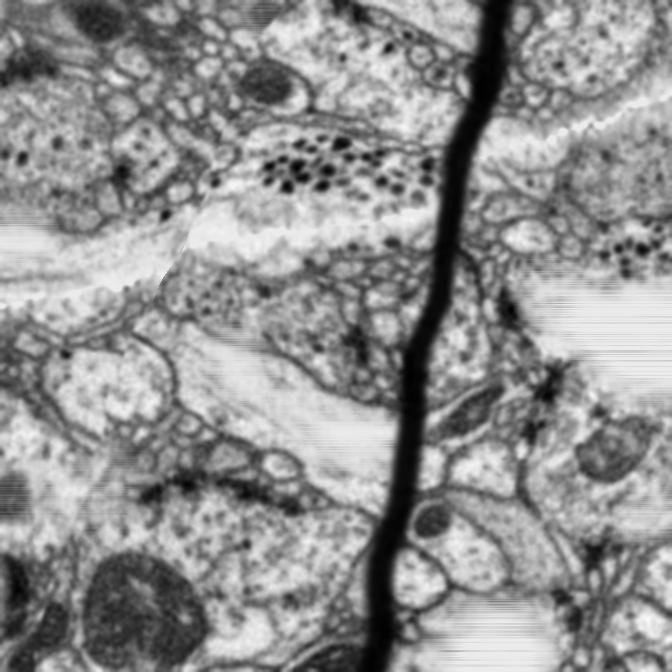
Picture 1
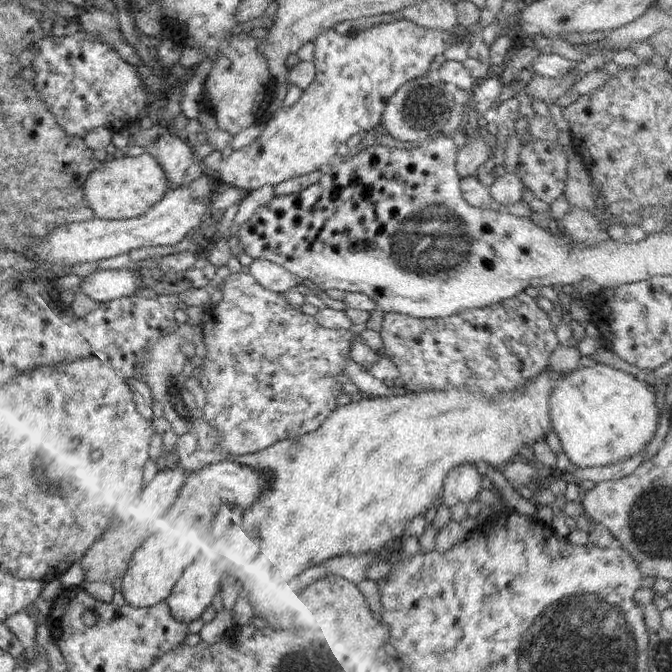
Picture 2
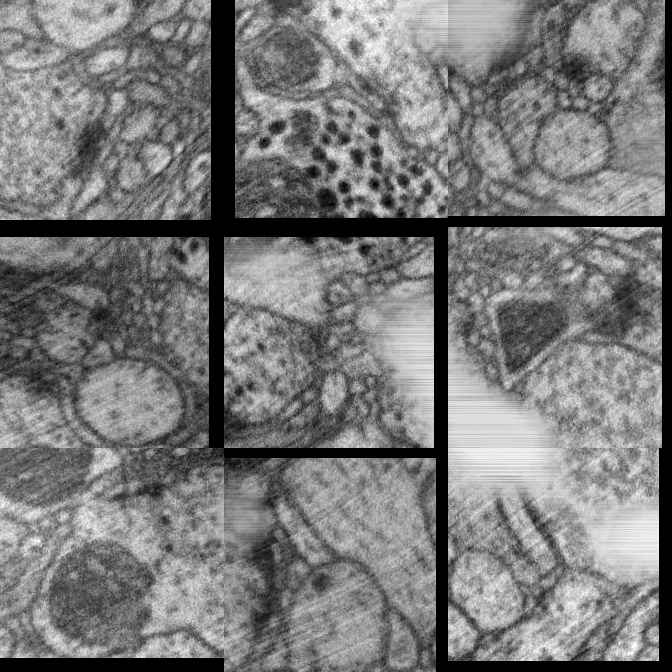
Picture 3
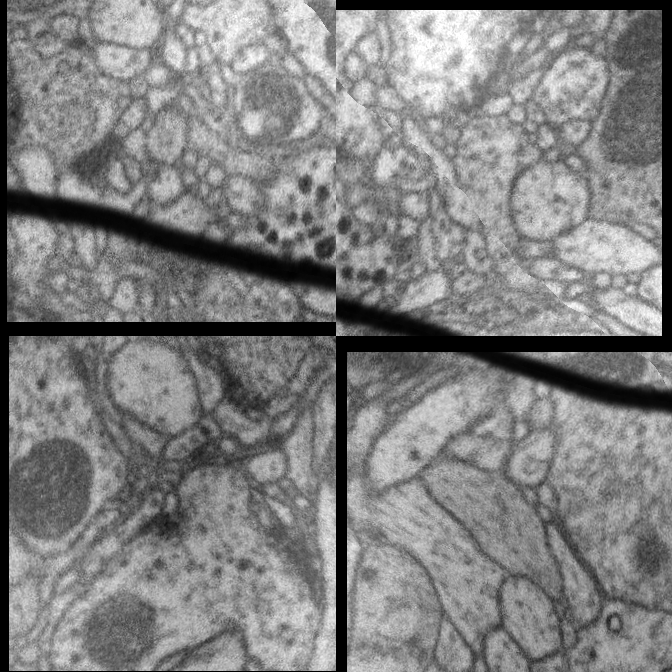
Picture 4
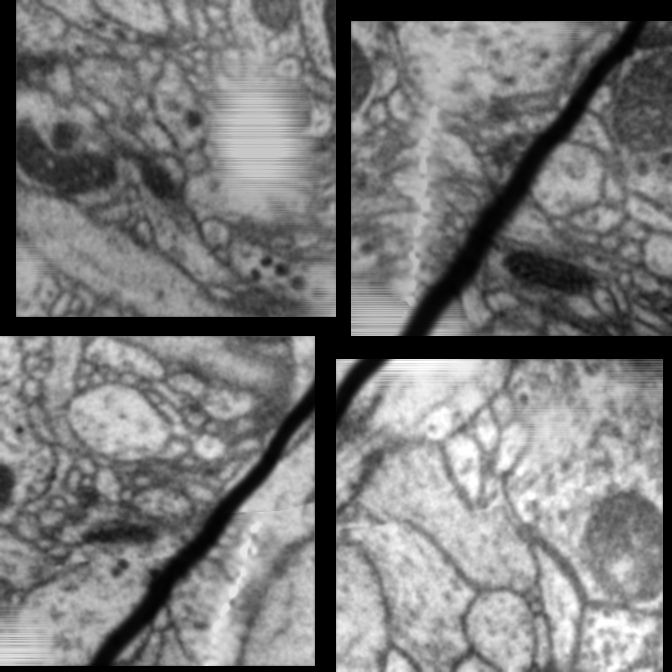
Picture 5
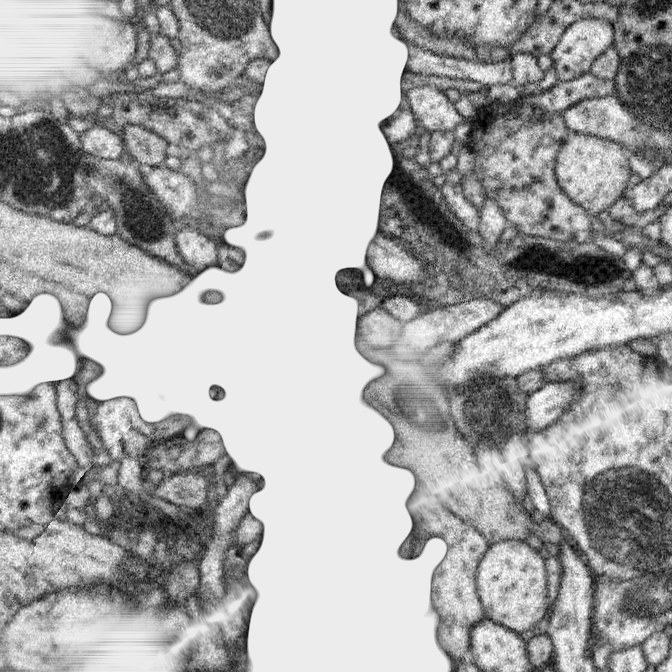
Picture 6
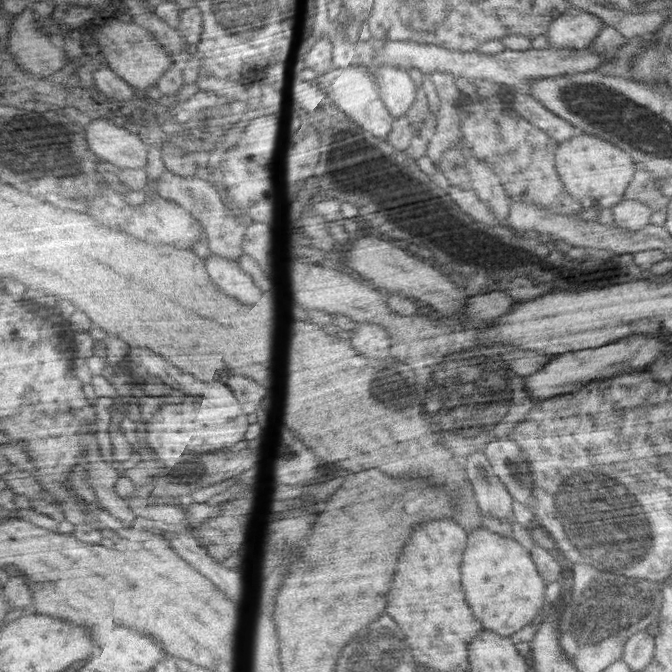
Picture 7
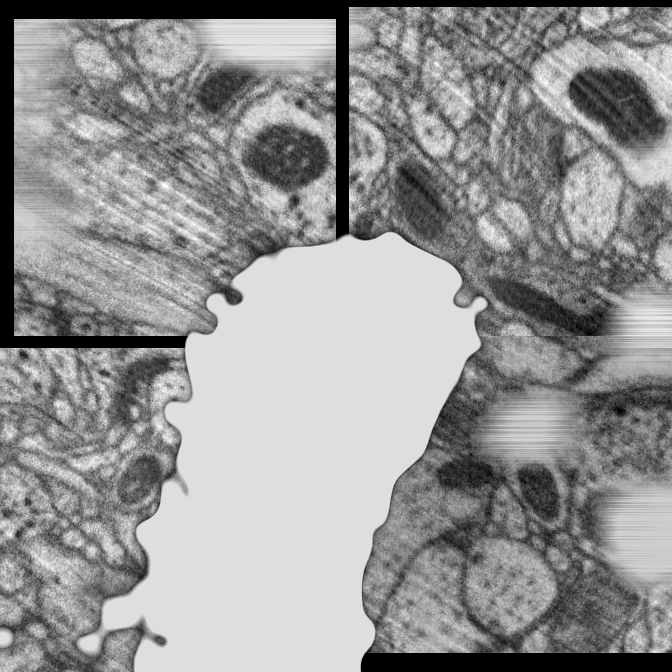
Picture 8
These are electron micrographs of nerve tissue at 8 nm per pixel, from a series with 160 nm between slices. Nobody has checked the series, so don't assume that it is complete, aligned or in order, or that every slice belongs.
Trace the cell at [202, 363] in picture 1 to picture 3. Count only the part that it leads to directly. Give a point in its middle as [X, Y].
[355, 483]

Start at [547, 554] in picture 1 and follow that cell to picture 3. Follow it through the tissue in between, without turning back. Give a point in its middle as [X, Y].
[459, 493]

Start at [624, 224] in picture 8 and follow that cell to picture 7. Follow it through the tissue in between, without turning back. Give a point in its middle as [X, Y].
[644, 189]

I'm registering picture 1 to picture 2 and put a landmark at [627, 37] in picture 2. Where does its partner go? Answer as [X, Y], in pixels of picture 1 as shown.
[43, 21]

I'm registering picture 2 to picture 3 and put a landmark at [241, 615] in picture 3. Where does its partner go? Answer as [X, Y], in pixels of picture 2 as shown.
[423, 653]

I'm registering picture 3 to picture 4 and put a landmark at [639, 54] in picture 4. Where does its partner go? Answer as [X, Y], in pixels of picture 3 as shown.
[660, 2]

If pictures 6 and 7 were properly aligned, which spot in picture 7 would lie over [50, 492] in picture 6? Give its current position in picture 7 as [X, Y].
[85, 486]

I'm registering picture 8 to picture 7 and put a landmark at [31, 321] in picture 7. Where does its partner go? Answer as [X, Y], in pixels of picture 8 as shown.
[26, 312]

